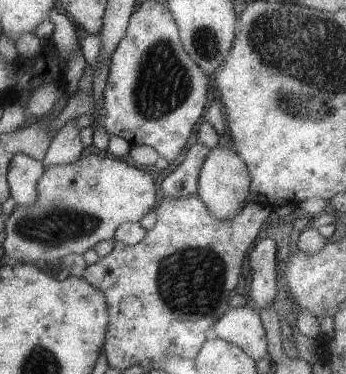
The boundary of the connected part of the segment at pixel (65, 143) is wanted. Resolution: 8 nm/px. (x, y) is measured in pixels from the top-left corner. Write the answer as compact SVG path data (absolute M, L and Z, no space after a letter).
M68 120L54 133L54 137L41 159L44 168L54 164L67 164L79 157L83 147L78 138L78 132L79 129L76 128L74 122Z

